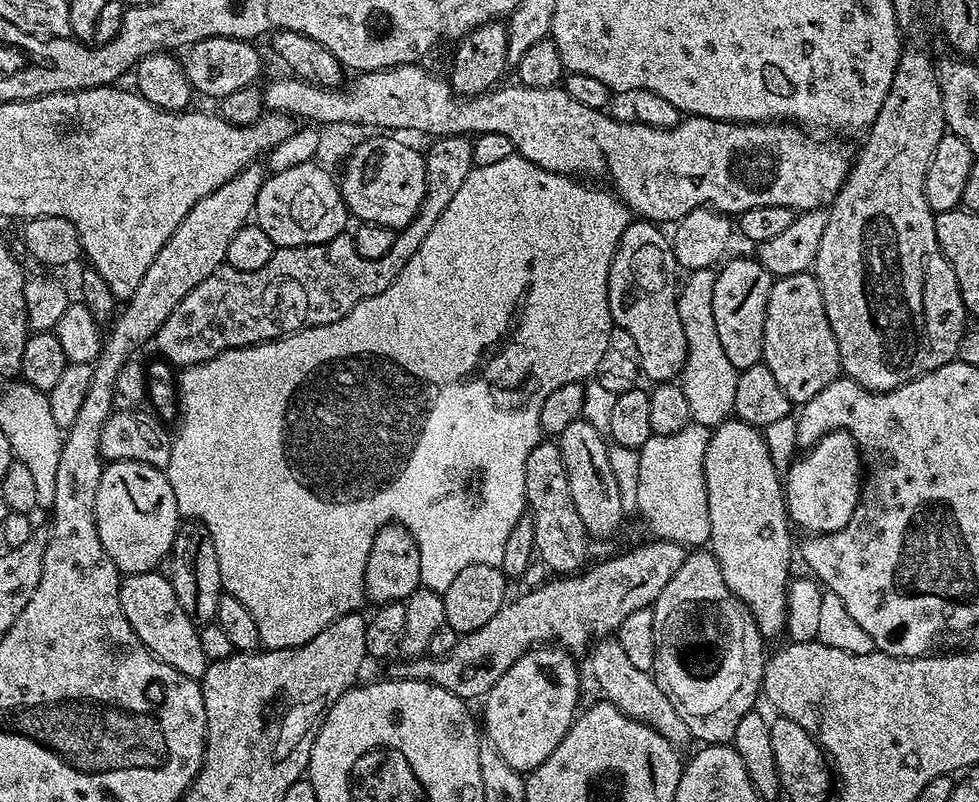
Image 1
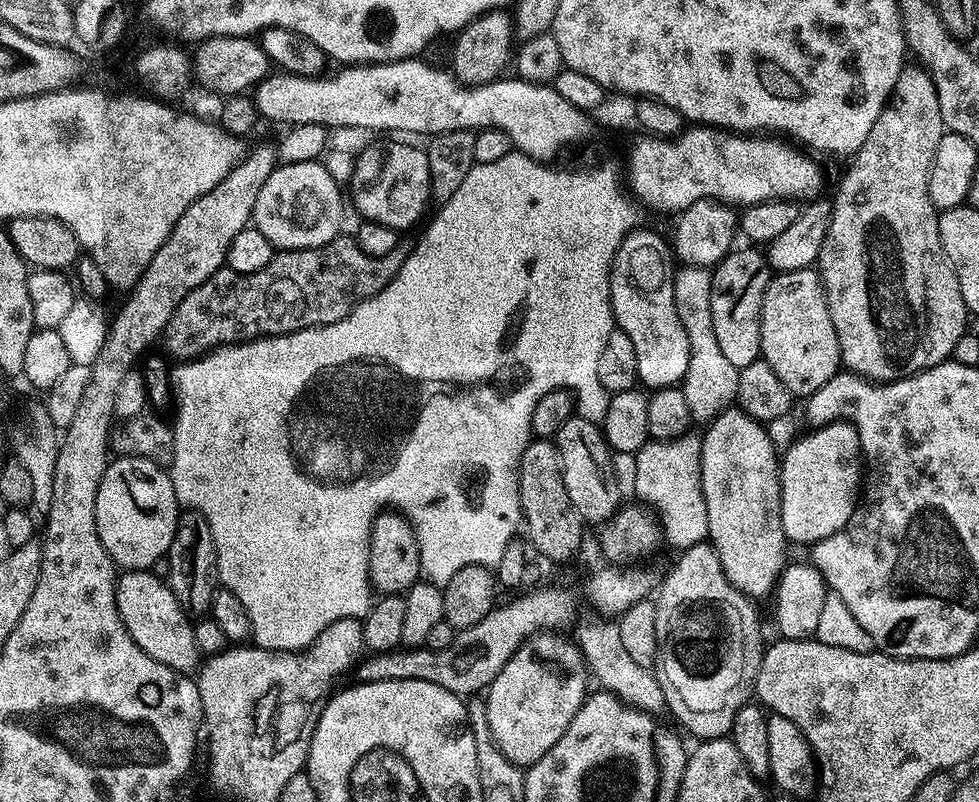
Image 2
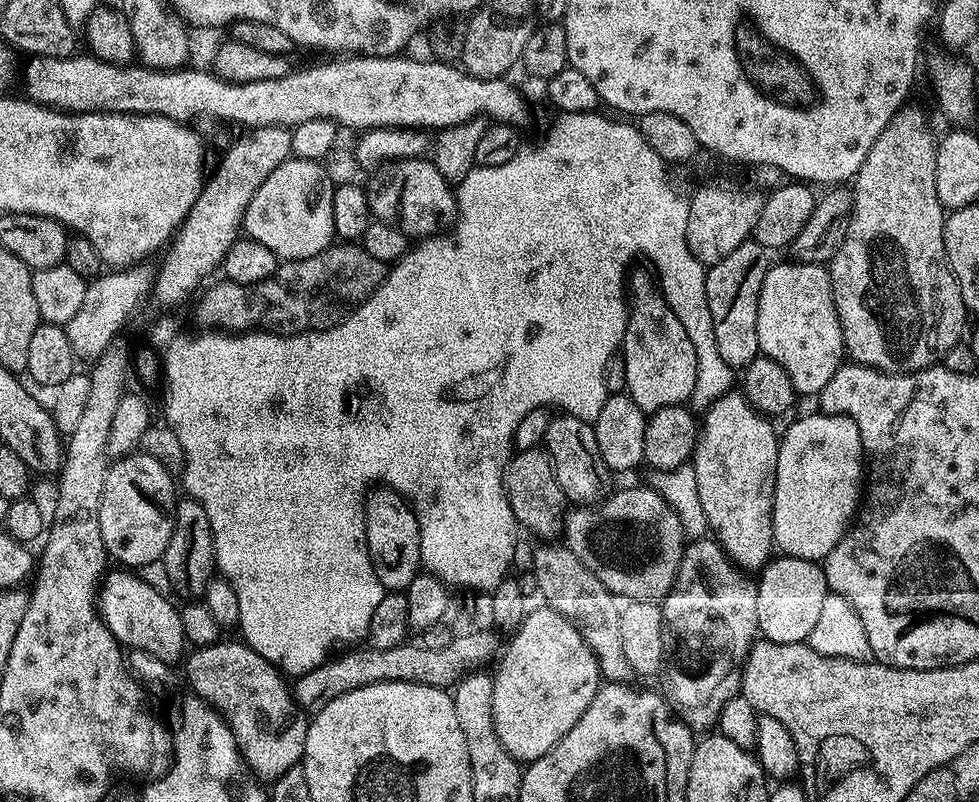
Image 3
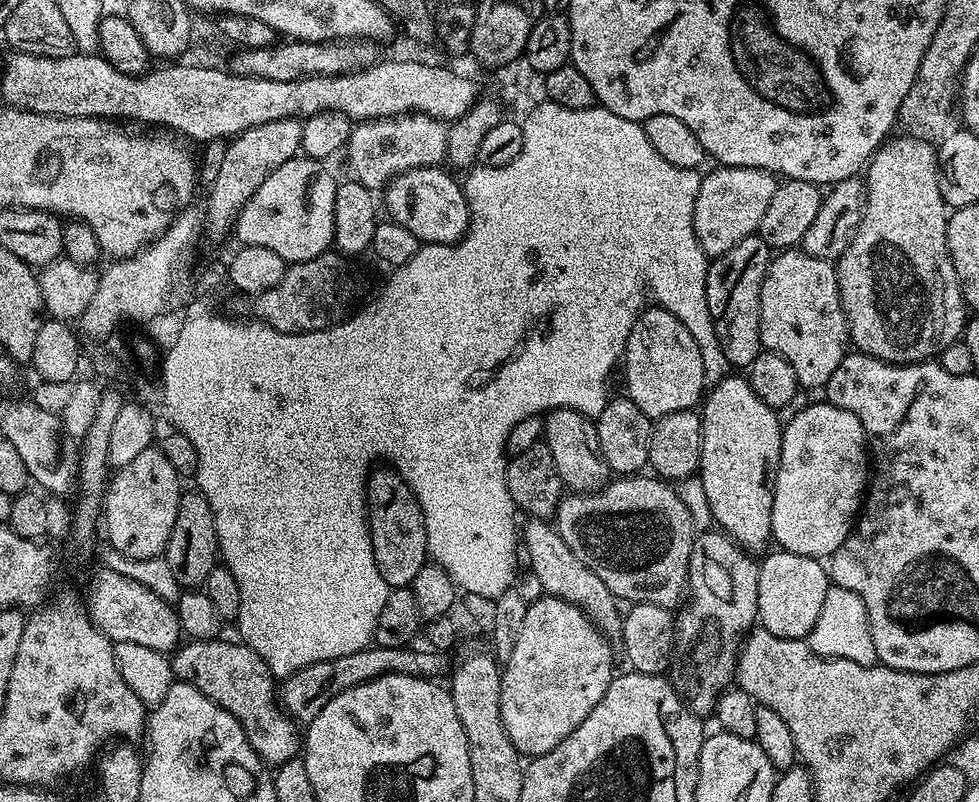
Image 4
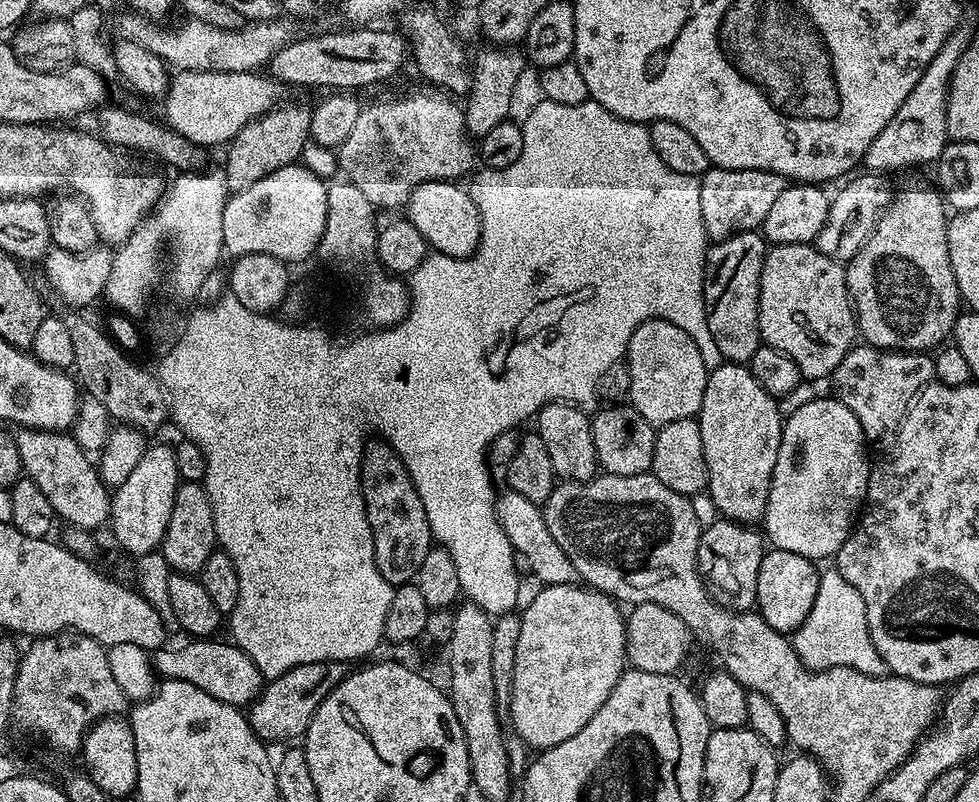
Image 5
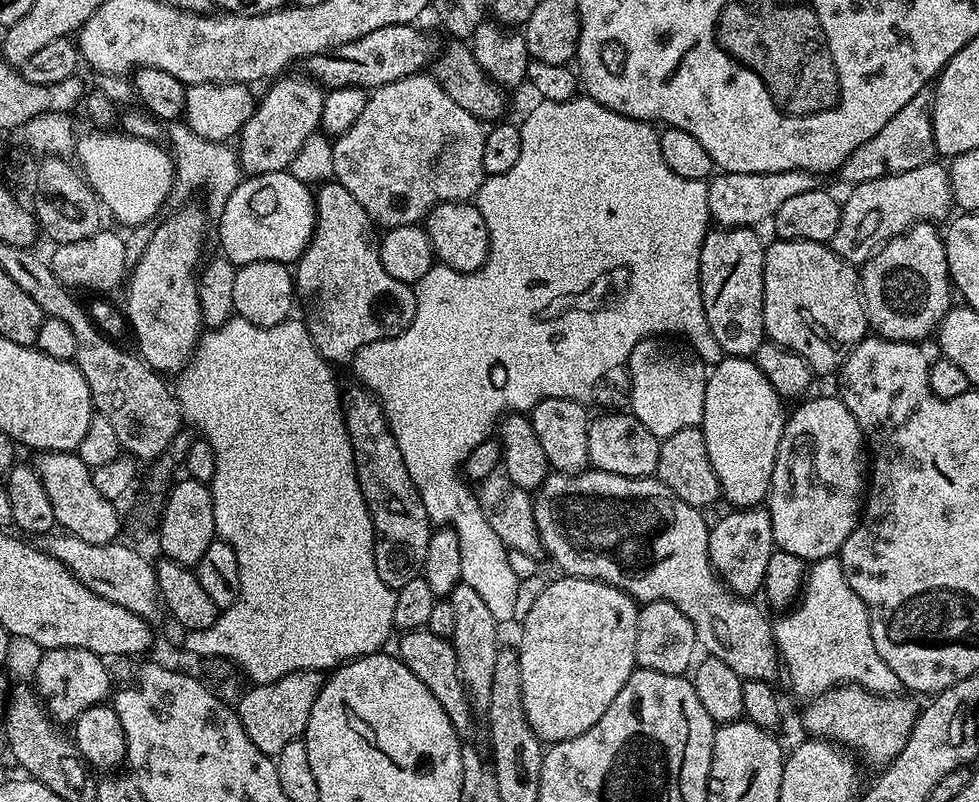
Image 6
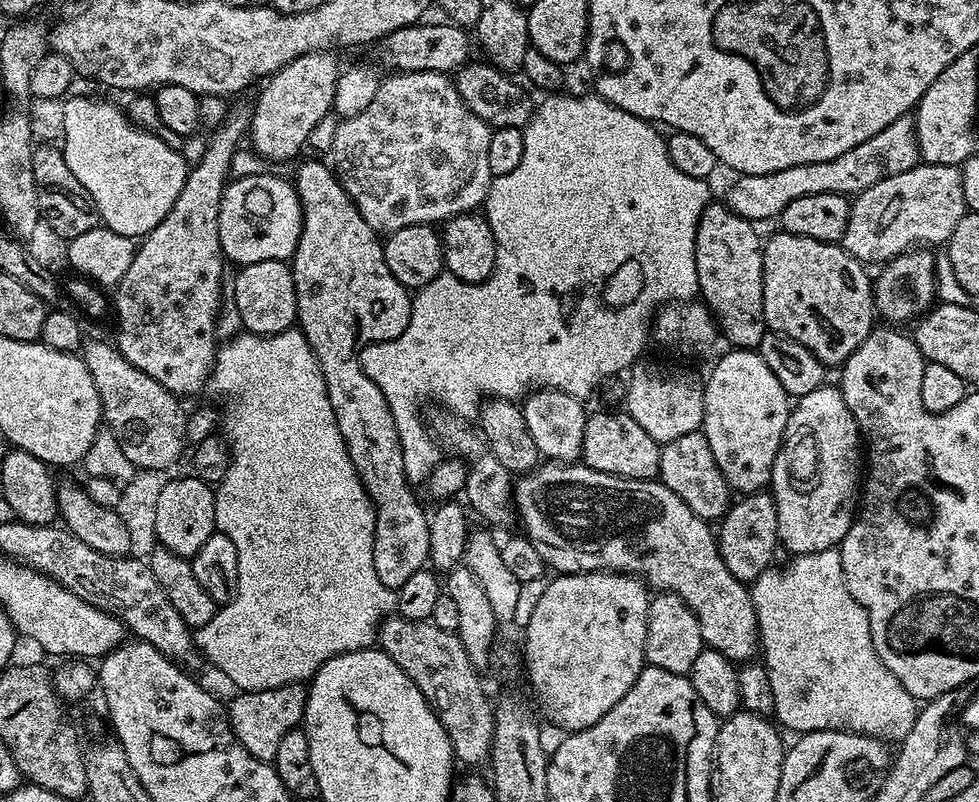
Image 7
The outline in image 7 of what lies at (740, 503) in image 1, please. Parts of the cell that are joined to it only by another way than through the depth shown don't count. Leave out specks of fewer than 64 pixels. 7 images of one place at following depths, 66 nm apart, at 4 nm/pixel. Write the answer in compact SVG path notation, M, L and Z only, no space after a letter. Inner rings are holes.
M728 350L713 366L704 384L702 431L733 493L751 494L771 485L772 467L784 441L789 411L788 392L774 378L770 366L762 362L759 351Z

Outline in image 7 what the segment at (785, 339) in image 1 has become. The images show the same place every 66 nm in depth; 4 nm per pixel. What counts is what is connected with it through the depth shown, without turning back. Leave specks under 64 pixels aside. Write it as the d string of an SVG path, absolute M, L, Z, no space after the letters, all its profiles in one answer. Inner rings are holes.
M777 231L777 236L772 236L763 241L764 249L764 323L771 331L777 332L779 336L786 338L794 338L794 342L798 342L802 346L806 346L806 350L810 350L810 354L818 357L826 366L843 365L845 360L850 358L850 354L854 354L854 350L858 350L858 346L862 346L862 342L869 334L872 333L874 327L874 280L861 261L855 260L850 253L839 243L827 244L826 242L818 242L814 238L802 238L798 234L790 234L789 232Z

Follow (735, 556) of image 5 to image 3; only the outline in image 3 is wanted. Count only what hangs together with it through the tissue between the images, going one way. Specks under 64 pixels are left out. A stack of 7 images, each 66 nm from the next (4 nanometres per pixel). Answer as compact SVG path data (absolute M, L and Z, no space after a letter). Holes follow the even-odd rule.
M712 538L693 539L691 542L685 543L684 554L680 557L680 569L676 571L676 579L672 581L667 589L668 597L662 600L664 609L664 651L666 653L666 673L668 672L668 692L667 699L670 701L671 707L677 716L693 730L699 728L708 728L704 730L712 730L719 725L722 708L726 706L726 702L730 702L730 698L734 698L741 691L740 677L745 661L748 659L748 651L758 639L760 631L758 624L758 594L756 593L757 585L751 580L748 581L743 571L737 568L724 549L719 543Z

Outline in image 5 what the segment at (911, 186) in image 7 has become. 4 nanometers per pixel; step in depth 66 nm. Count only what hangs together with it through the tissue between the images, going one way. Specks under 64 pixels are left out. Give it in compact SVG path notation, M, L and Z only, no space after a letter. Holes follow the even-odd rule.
M853 175L847 181L849 184L837 196L831 197L826 226L822 226L822 230L814 241L815 248L822 254L832 257L833 260L841 262L853 260L858 254L858 250L862 250L865 242L872 237L876 223L880 221L884 211L888 209L888 205L894 199L893 189L888 189L888 184L884 181L887 179L883 175L863 175Z

